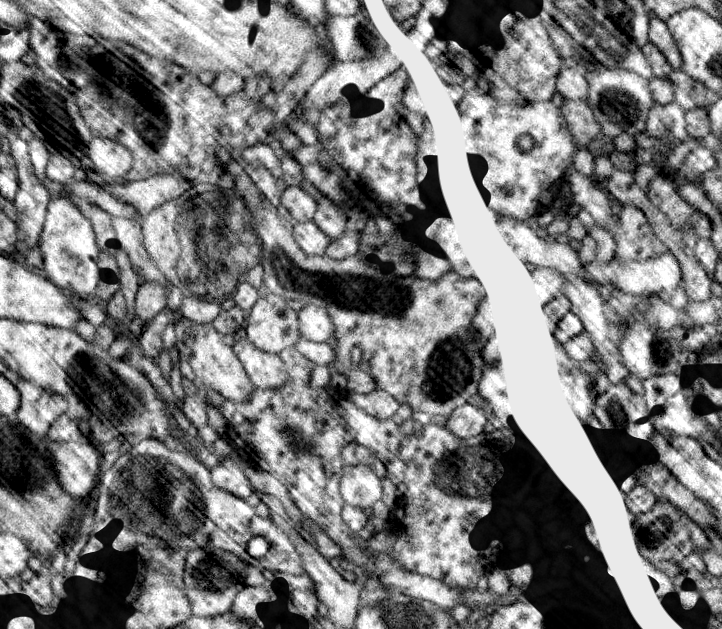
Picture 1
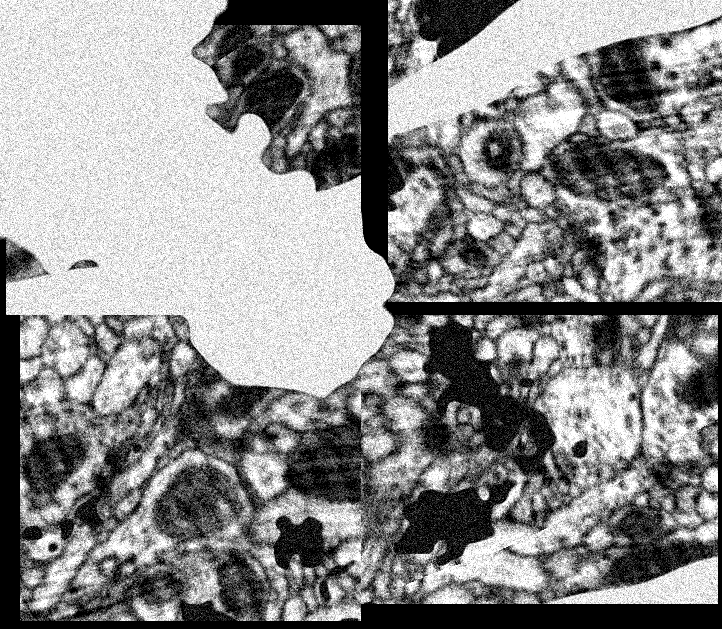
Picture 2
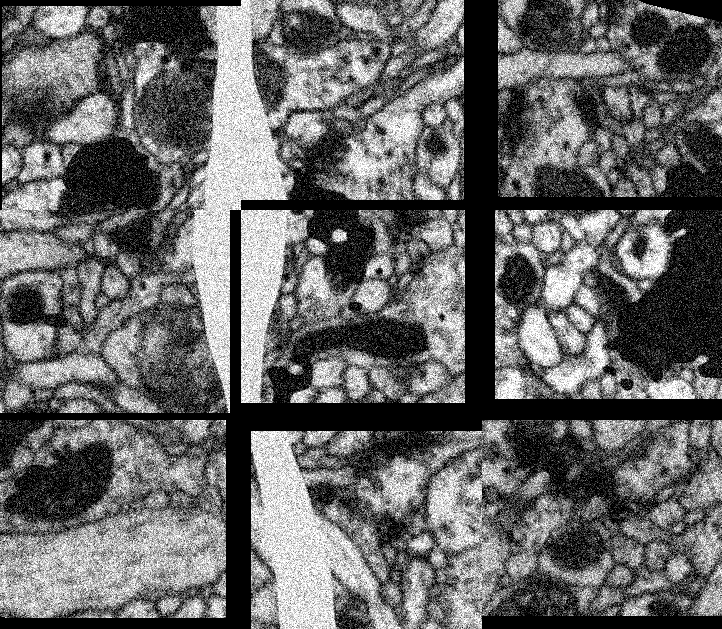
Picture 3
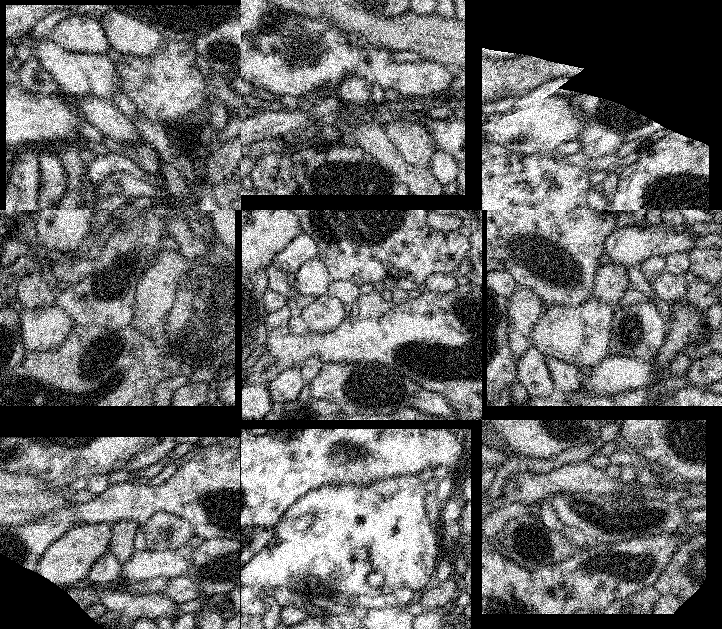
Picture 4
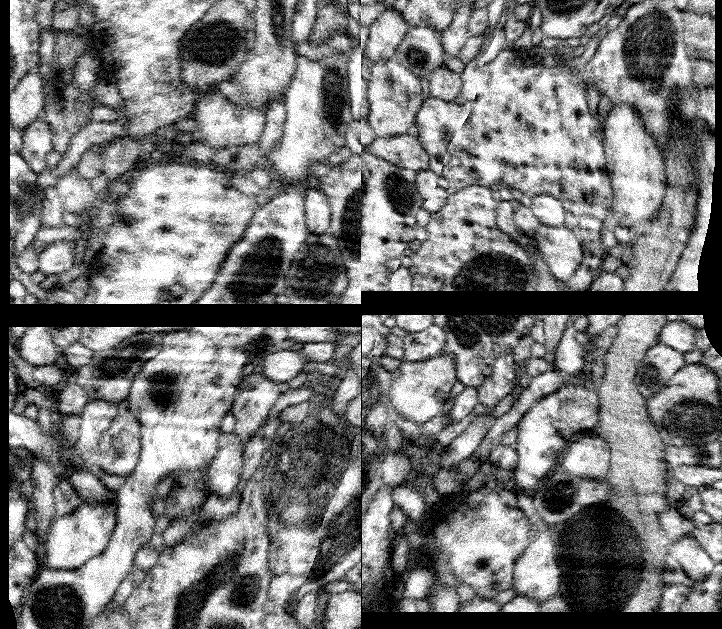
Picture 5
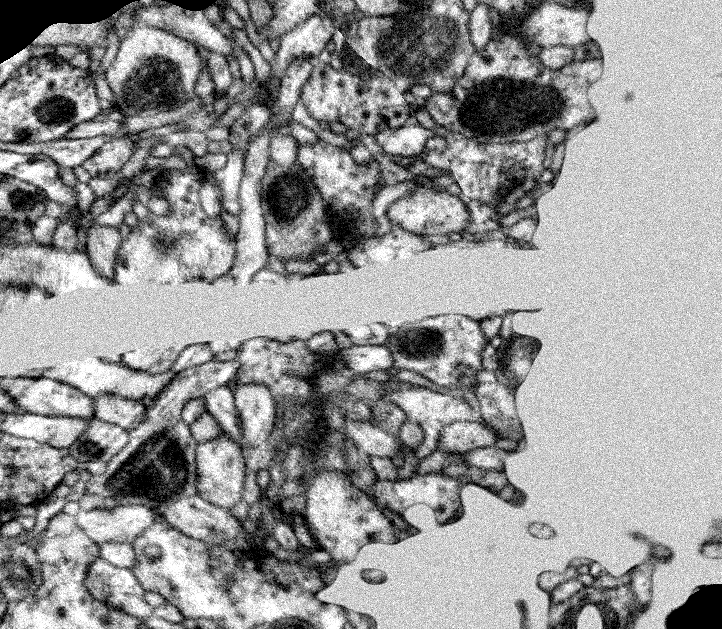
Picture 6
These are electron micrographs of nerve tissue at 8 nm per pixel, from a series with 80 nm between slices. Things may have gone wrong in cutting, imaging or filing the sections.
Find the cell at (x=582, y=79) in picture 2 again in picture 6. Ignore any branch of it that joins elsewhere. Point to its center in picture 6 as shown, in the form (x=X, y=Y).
(x=219, y=461)

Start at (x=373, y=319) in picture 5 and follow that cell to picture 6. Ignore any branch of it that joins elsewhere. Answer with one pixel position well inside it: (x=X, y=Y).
(x=364, y=358)

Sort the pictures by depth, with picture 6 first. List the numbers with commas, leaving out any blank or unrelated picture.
6, 3, 1, 2, 4, 5

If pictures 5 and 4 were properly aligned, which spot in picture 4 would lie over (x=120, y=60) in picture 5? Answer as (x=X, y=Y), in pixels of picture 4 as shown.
(x=507, y=601)

